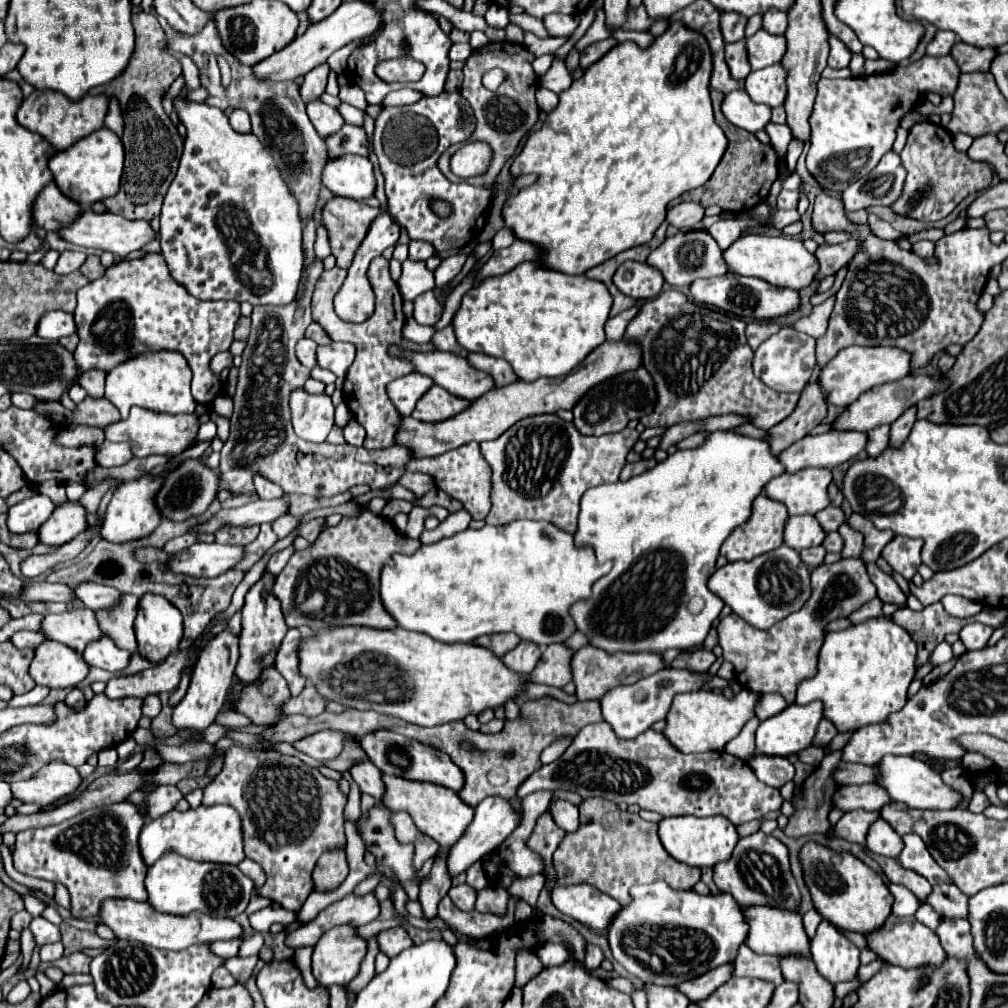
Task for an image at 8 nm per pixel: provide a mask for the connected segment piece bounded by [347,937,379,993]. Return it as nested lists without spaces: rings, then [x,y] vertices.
[[[371,937],[369,939],[369,951],[367,951],[367,959],[361,963],[361,971],[359,971],[359,975],[347,985],[347,989],[349,991],[361,991],[371,979],[373,979],[373,975],[375,975],[375,955],[379,953],[379,947],[377,947],[377,941],[375,941],[375,937]]]

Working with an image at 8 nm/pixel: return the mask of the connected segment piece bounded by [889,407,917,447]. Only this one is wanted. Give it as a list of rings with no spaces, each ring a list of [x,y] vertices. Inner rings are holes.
[[[909,407],[897,421],[891,423],[891,441],[889,441],[889,445],[899,447],[905,441],[905,437],[911,433],[911,427],[913,427],[915,421],[917,421],[917,409]]]

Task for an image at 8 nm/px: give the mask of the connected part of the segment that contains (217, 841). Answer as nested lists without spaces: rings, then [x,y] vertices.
[[[229,805],[197,807],[185,813],[173,809],[157,819],[145,821],[141,835],[139,835],[139,851],[147,867],[151,867],[157,859],[161,859],[169,851],[189,857],[193,861],[239,865],[245,859],[243,841],[241,841],[241,821],[239,821],[237,811]]]

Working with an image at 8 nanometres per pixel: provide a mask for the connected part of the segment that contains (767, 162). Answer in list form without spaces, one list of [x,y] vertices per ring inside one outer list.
[[[711,91],[711,99],[713,99],[713,111],[715,111],[715,121],[719,123],[719,127],[725,131],[727,139],[729,139],[729,147],[721,159],[721,163],[717,165],[715,173],[711,175],[711,179],[699,187],[693,189],[685,195],[679,197],[679,201],[695,201],[703,207],[709,205],[719,205],[723,211],[731,211],[731,213],[741,213],[741,211],[749,211],[757,205],[761,205],[767,199],[769,187],[771,183],[777,179],[779,175],[779,157],[775,153],[773,147],[763,145],[753,133],[743,131],[739,127],[735,127],[733,123],[729,123],[723,113],[721,113],[721,101],[723,95],[719,91]]]

